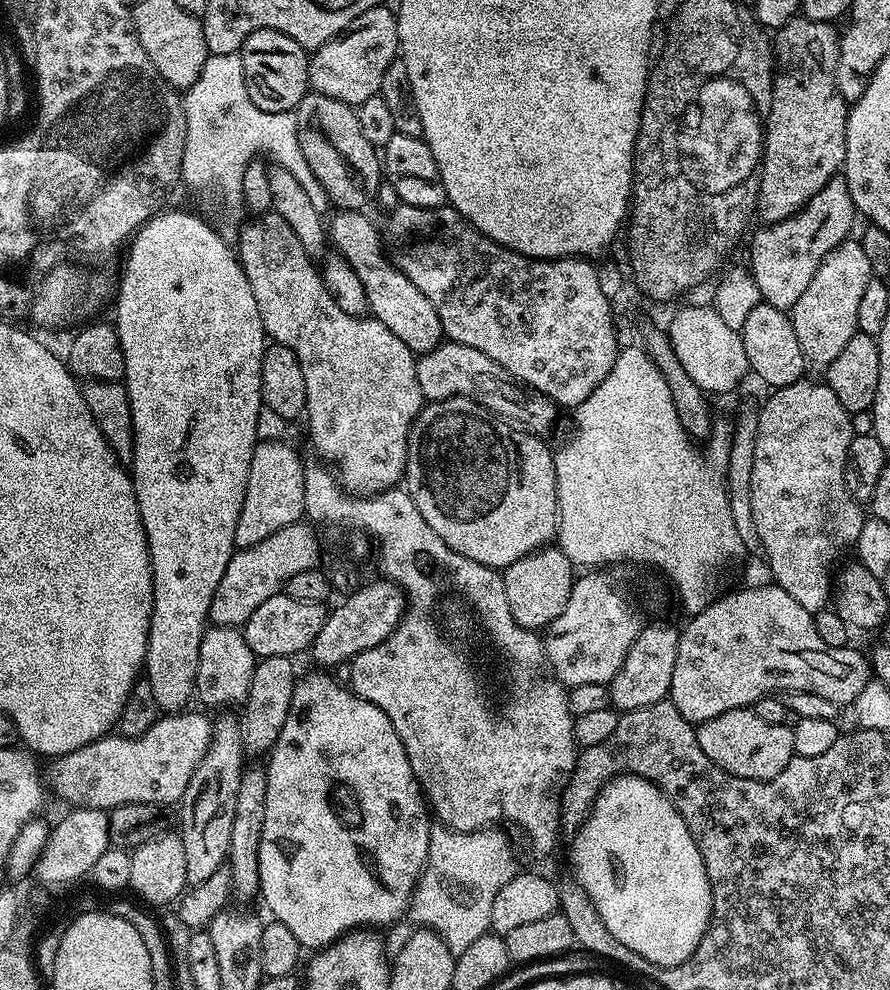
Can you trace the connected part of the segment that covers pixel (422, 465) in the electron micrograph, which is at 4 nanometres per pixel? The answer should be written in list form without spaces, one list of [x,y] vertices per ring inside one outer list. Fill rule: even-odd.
[[[455,396],[449,400],[438,400],[425,403],[416,420],[408,430],[408,457],[404,467],[403,483],[406,491],[418,506],[418,514],[430,522],[430,530],[450,546],[458,554],[470,558],[487,568],[503,570],[509,568],[518,558],[526,554],[538,551],[539,548],[551,545],[558,532],[558,513],[556,510],[556,457],[553,449],[543,444],[541,437],[535,432],[525,432],[523,428],[496,416],[490,410],[486,410],[478,402],[474,402],[465,396]]]

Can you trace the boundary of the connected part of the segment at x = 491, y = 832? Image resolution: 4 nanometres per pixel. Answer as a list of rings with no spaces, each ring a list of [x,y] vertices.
[[[443,826],[433,827],[430,831],[428,857],[420,879],[416,881],[406,916],[416,923],[417,929],[428,928],[437,932],[442,942],[446,942],[446,946],[454,954],[466,950],[466,946],[478,942],[478,938],[489,935],[492,927],[490,910],[494,906],[494,897],[498,895],[498,890],[502,890],[502,886],[506,886],[506,882],[510,882],[510,878],[517,874],[516,852],[504,832],[507,831],[496,826],[481,828],[478,832],[456,832],[453,828]]]

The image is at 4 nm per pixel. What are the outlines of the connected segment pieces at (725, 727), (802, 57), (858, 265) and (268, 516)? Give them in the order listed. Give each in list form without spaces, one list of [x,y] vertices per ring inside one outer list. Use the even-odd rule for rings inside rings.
[[[751,707],[735,708],[726,714],[718,714],[718,718],[710,718],[696,728],[696,737],[698,746],[702,746],[702,754],[706,754],[710,762],[738,778],[769,780],[782,774],[796,755],[791,727],[787,723],[770,726],[770,722],[762,722]]]
[[[797,18],[786,22],[786,26],[775,29],[774,32],[774,75],[772,78],[772,101],[766,113],[766,123],[764,126],[764,151],[762,153],[762,163],[758,173],[760,177],[760,193],[756,195],[756,212],[761,216],[765,225],[777,224],[786,218],[790,218],[795,212],[806,206],[826,182],[833,180],[843,169],[846,158],[846,126],[848,125],[849,101],[842,98],[842,94],[836,88],[836,67],[840,57],[840,36],[837,29],[826,22],[810,22],[803,18]]]
[[[849,238],[842,241],[818,266],[814,278],[810,278],[810,286],[802,293],[802,298],[794,302],[790,309],[794,334],[798,334],[798,346],[802,346],[802,354],[809,365],[820,364],[826,366],[838,358],[839,352],[844,349],[846,342],[854,338],[858,331],[858,306],[862,299],[862,290],[866,290],[866,282],[873,279],[874,273],[866,258],[866,250],[862,250],[859,239]]]
[[[283,439],[261,440],[250,458],[250,470],[246,482],[246,498],[238,514],[238,526],[234,530],[236,548],[249,548],[262,538],[270,538],[278,530],[297,523],[305,515],[304,510],[304,460]]]

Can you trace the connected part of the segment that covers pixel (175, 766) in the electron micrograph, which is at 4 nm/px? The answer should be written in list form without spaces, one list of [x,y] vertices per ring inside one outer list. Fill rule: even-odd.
[[[181,710],[175,714],[161,715],[150,730],[141,736],[121,736],[109,734],[100,740],[90,742],[78,750],[68,752],[64,756],[55,757],[46,768],[46,784],[68,803],[78,808],[99,808],[111,810],[123,804],[158,804],[175,805],[183,800],[184,791],[206,750],[212,741],[213,721],[207,720],[200,712]]]

